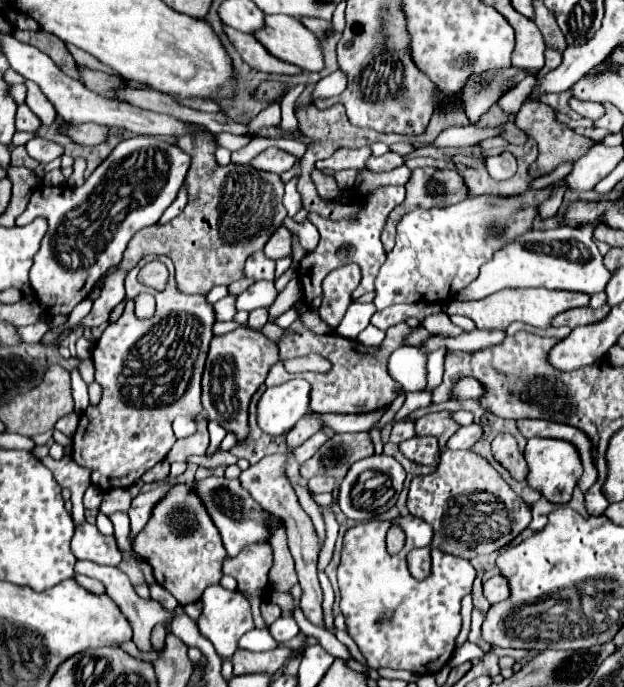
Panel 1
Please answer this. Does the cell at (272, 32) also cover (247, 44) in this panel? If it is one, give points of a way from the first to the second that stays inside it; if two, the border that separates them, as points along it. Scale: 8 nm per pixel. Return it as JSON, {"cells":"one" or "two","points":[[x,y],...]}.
{"cells":"two","points":[[254,35],[264,45],[264,48],[267,48],[268,52],[272,53],[273,57],[279,58],[288,64],[299,66],[303,71]]}

